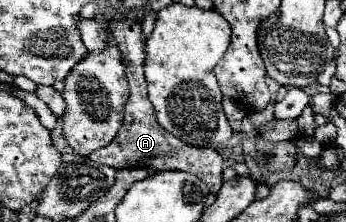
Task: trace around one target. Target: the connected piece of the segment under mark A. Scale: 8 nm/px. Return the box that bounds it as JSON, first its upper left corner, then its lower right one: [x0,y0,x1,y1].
[89,19,223,195]

